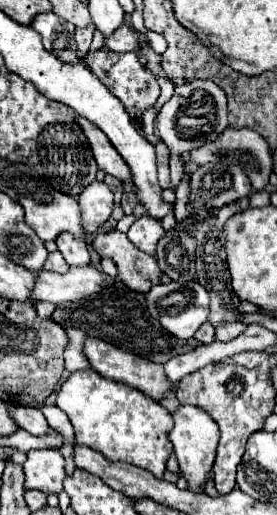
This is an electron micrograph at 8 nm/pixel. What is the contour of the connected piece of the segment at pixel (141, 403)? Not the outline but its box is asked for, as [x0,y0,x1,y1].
[56,369,172,479]

